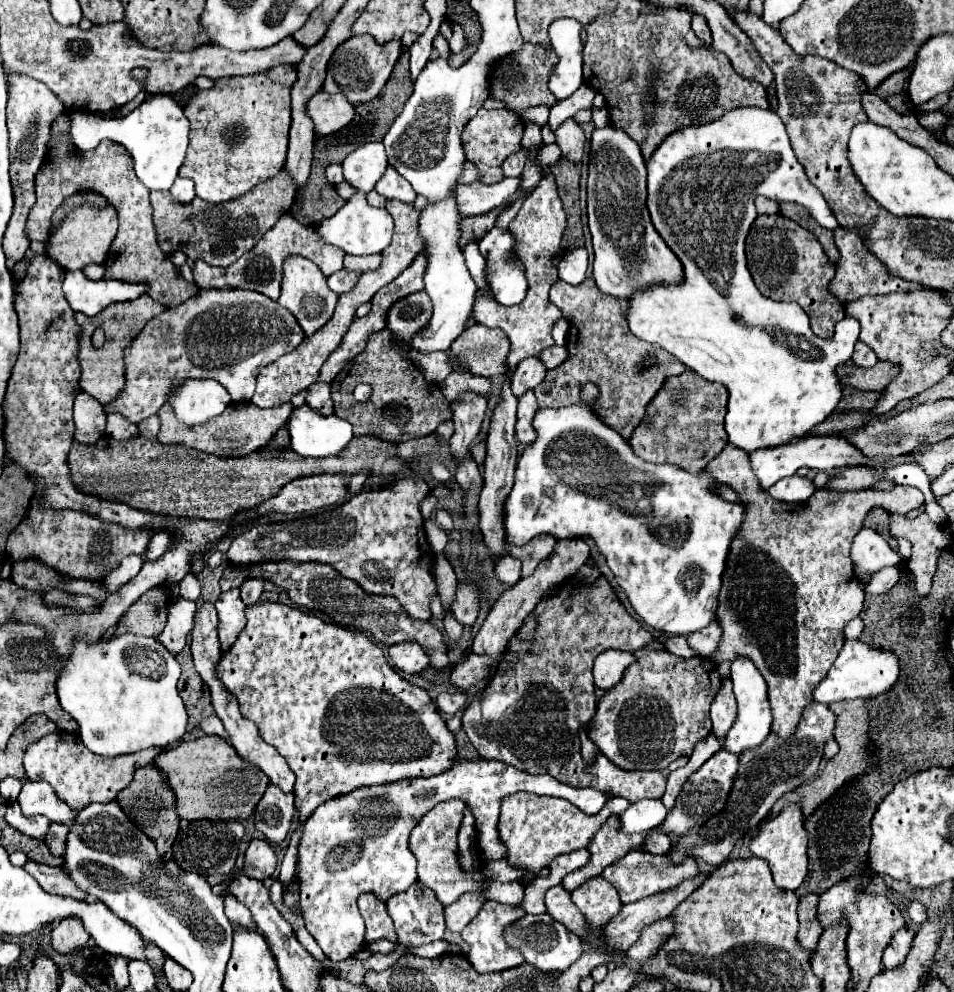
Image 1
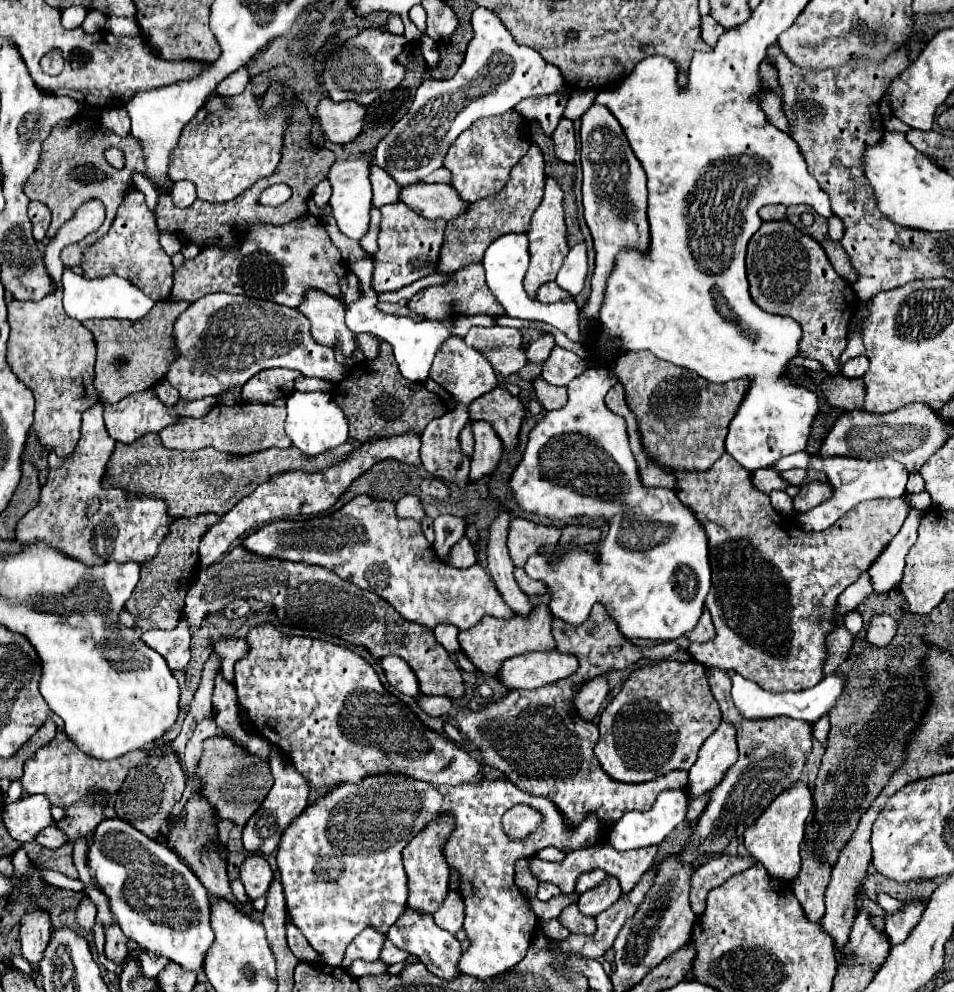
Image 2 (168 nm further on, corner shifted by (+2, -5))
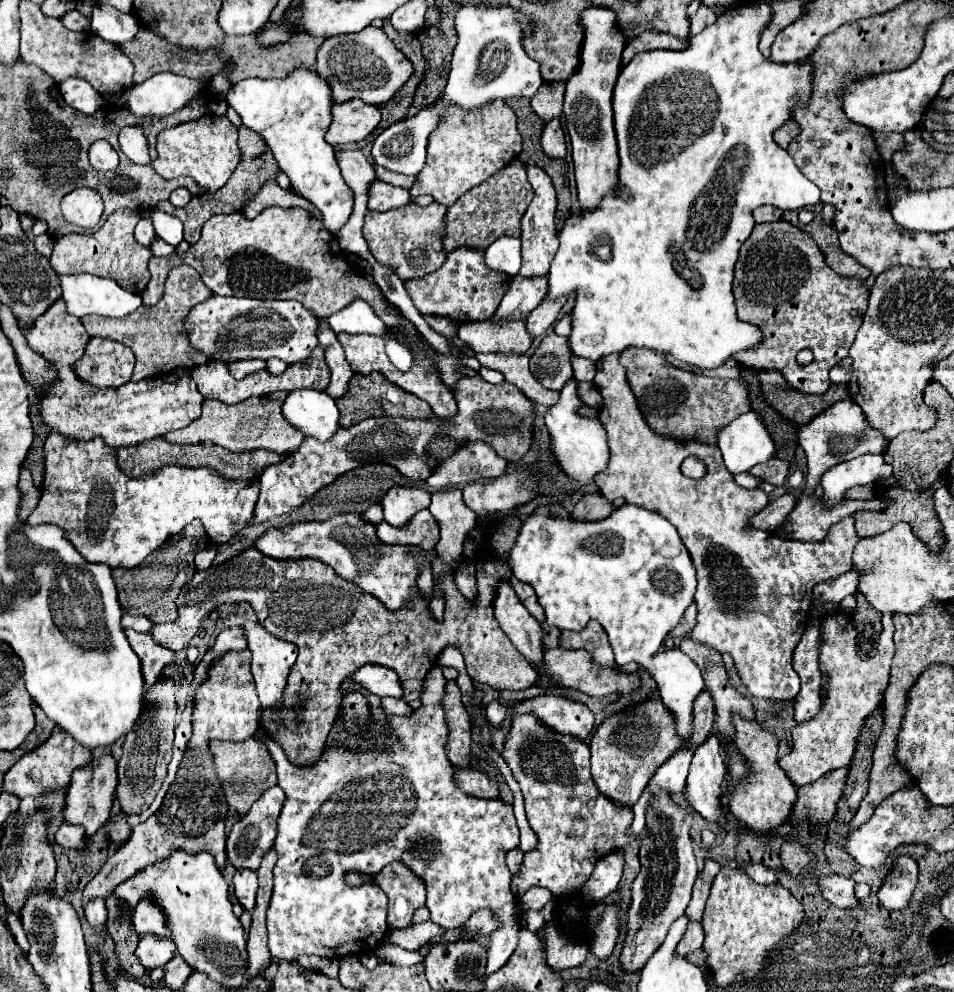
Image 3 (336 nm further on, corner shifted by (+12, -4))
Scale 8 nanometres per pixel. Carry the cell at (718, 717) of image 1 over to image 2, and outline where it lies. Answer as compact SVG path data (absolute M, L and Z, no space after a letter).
M722 720L718 730L706 738L698 752L696 764L690 768L688 778L688 794L700 796L714 786L720 784L724 772L736 762L738 748L736 748L736 730L734 724Z

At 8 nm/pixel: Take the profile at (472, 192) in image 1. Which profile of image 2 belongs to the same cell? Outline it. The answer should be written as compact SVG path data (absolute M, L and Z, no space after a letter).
M414 184L400 192L400 200L406 202L416 214L428 220L458 218L468 210L468 202L462 200L450 184Z

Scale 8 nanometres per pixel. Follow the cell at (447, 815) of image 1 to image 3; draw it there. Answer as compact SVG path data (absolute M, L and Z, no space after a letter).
M394 861L376 875L348 873L348 885L374 883L388 897L388 927L404 929L412 925L412 913L426 903L424 883L408 871L402 863Z

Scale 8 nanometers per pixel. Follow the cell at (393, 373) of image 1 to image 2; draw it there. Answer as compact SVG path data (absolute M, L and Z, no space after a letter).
M380 342L380 352L372 360L362 360L354 364L346 378L332 388L332 398L346 412L346 420L350 426L350 438L364 444L374 442L378 438L392 438L398 434L422 434L424 428L442 414L448 412L442 398L434 392L426 390L422 382L410 382L402 378L398 364L394 362L394 352L388 342Z

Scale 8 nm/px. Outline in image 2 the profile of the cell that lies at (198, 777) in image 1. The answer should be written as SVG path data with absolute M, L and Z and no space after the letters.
M226 736L208 738L202 746L204 752L198 760L196 774L192 780L200 784L200 794L206 798L206 802L210 802L210 808L214 810L214 816L218 820L230 820L236 826L244 826L250 816L260 808L262 800L274 784L270 764L254 754L248 754L246 750L230 742L230 738Z

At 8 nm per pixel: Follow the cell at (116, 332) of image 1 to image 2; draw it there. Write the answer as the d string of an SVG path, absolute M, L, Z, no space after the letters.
M156 302L146 318L138 322L130 320L94 320L84 322L84 326L94 334L96 342L96 378L94 388L104 404L116 404L122 398L152 388L166 374L174 354L172 354L172 324L180 312L184 312L188 302Z

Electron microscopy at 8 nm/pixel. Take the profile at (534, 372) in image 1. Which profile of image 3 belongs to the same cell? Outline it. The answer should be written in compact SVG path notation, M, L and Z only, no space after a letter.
M568 295L558 297L558 299L548 299L548 297L544 297L542 303L540 303L540 305L528 315L528 319L526 319L528 333L530 333L532 337L542 337L544 331L546 331L548 327L552 327L552 323L558 319L558 313L560 313L560 309L564 307L566 299L568 299Z

